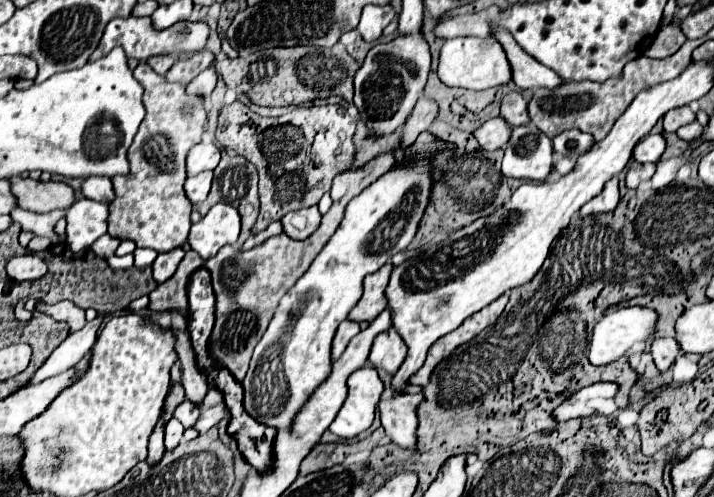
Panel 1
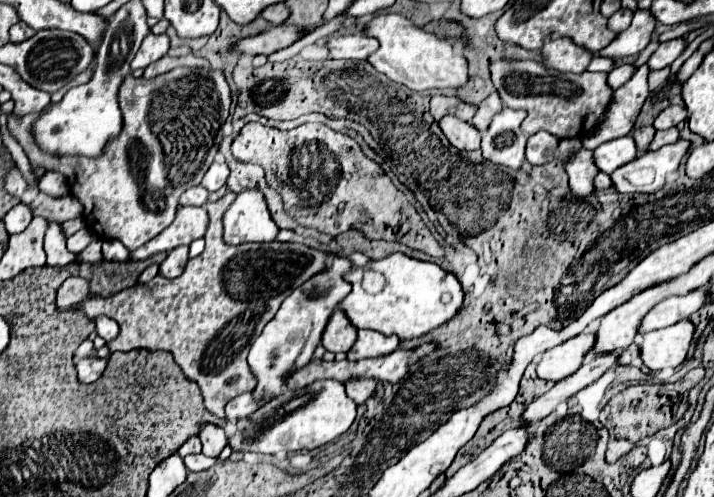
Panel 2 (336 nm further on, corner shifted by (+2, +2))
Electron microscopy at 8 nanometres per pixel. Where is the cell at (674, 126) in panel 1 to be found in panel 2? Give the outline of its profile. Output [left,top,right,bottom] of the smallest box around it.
[654,105,686,129]

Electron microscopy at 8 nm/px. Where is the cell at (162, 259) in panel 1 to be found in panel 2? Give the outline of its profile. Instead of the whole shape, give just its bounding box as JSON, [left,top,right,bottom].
[160,247,188,279]

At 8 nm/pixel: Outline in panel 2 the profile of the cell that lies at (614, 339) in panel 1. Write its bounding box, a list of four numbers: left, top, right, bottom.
[538,333,596,381]

